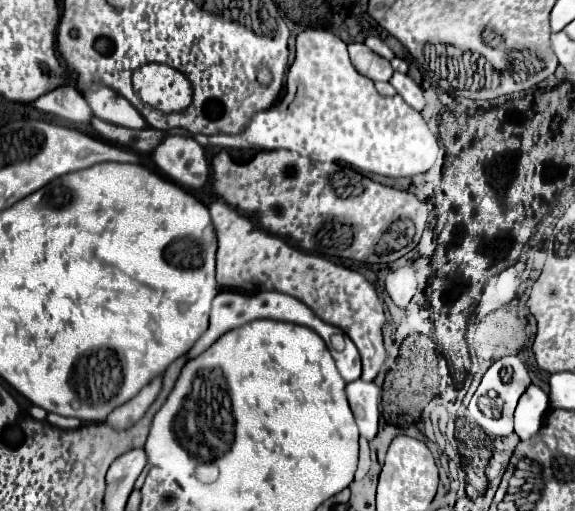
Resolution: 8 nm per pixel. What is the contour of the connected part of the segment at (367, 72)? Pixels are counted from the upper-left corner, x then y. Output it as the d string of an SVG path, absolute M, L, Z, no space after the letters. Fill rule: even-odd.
M351 42L349 44L349 56L351 62L355 66L355 70L371 80L389 80L393 76L393 68L391 62L377 56L375 52L371 52L365 44L361 42Z

